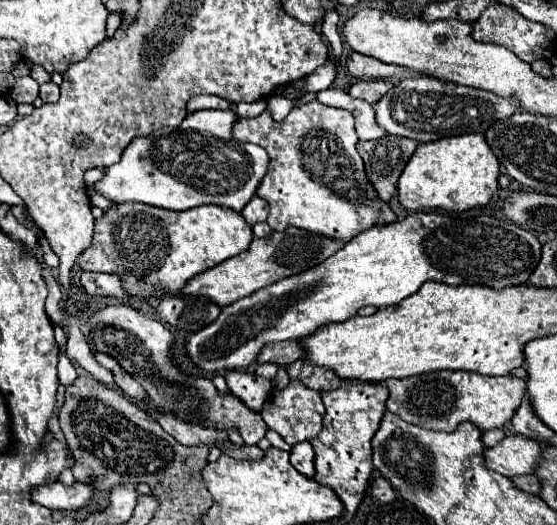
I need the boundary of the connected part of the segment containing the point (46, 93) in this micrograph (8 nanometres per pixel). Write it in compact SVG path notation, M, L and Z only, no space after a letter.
M55 82L43 84L43 86L39 88L39 98L41 98L43 102L57 102L57 98L59 98L59 86L57 86Z

